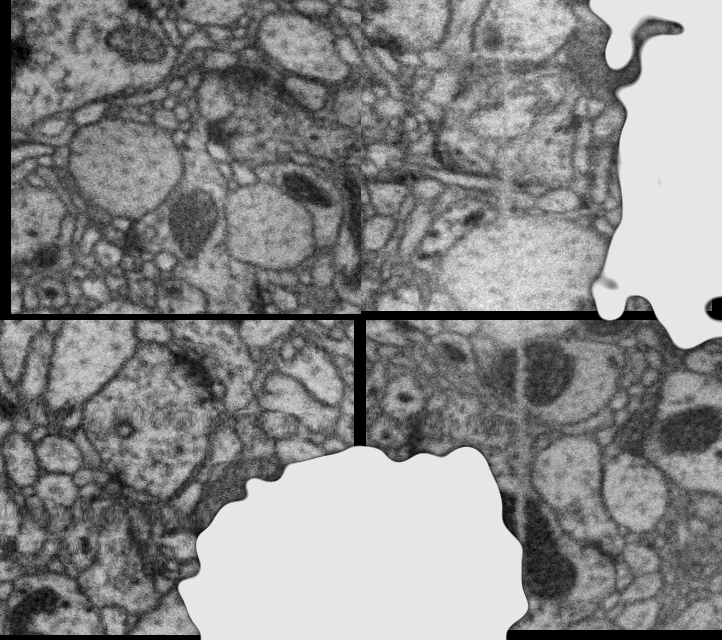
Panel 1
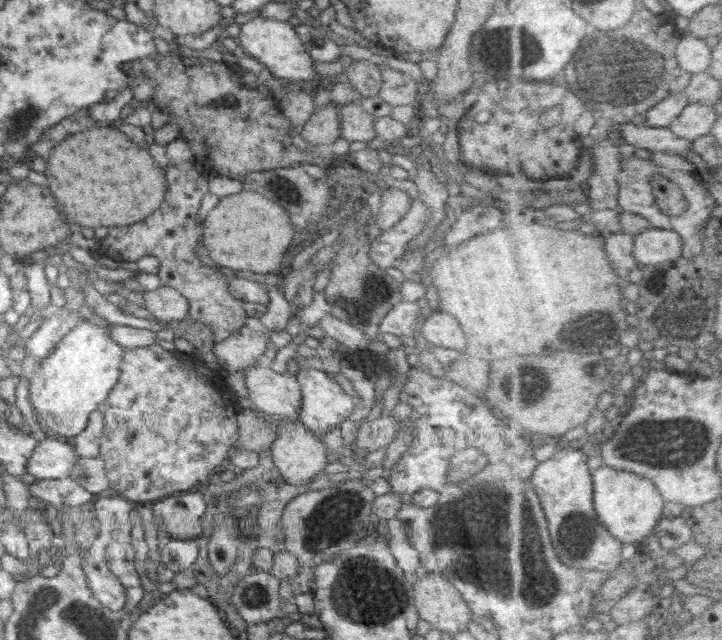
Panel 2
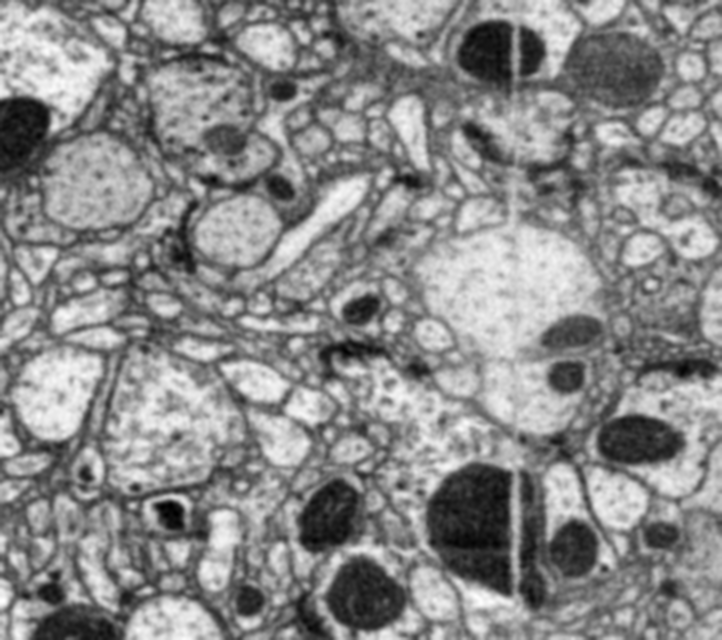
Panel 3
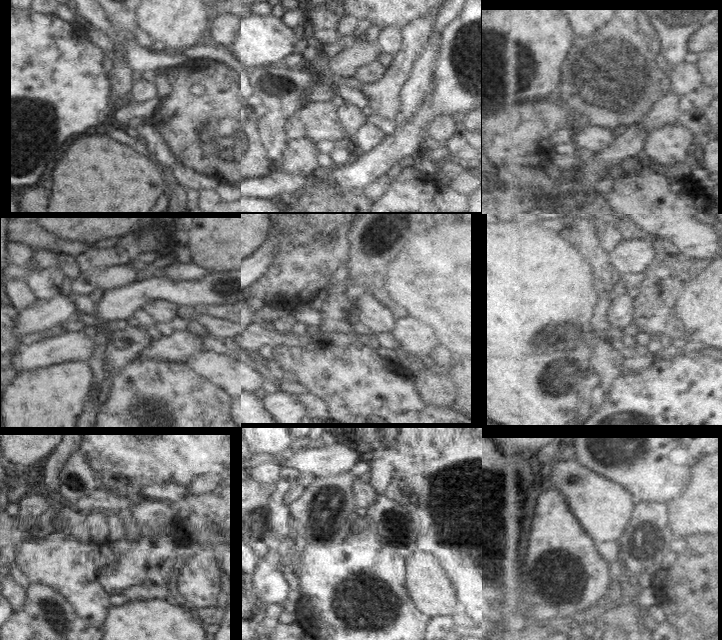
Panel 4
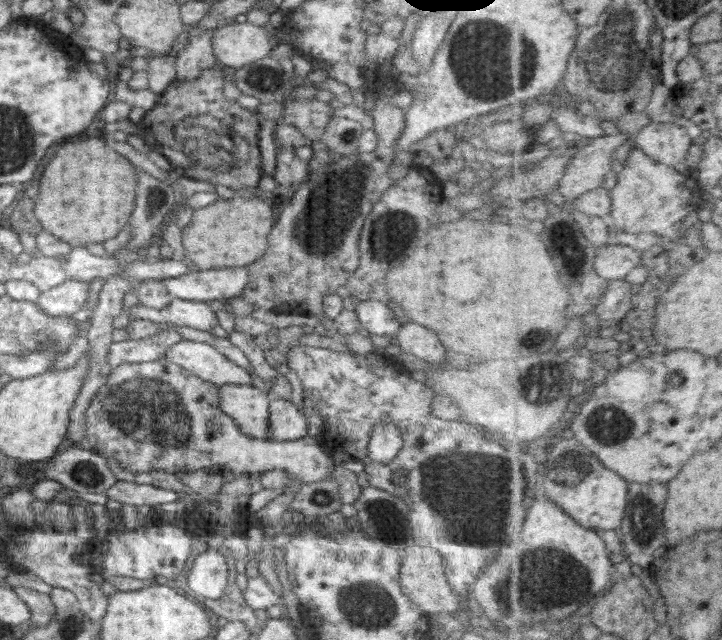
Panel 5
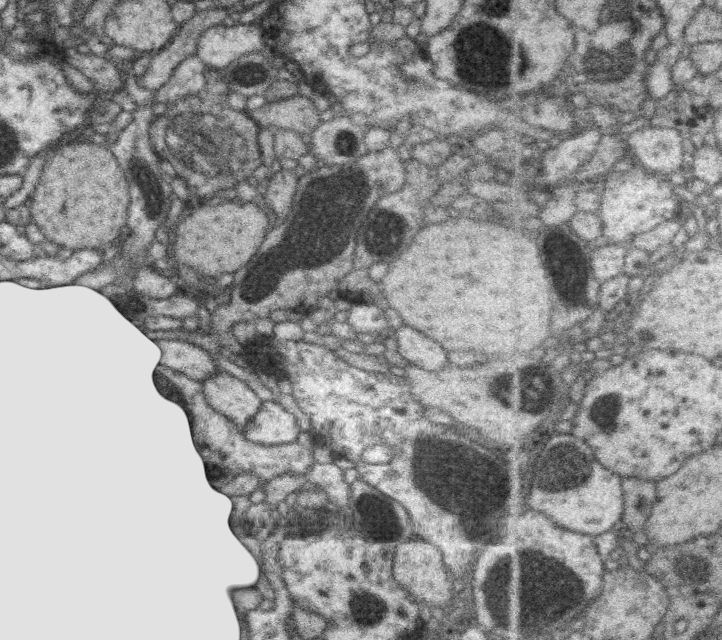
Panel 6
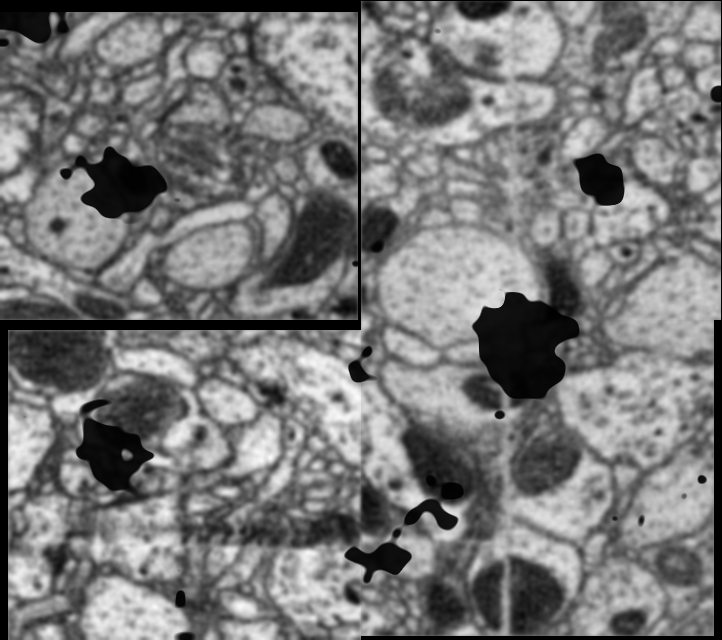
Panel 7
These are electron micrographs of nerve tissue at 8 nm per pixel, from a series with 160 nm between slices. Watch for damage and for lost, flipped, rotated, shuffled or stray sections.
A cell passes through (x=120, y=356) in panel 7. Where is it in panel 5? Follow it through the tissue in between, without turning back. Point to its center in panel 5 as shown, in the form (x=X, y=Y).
(x=206, y=362)

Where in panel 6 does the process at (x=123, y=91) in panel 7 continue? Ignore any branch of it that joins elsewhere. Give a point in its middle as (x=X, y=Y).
(x=161, y=65)

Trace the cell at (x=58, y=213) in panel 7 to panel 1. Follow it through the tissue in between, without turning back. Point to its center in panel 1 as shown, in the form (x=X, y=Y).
(x=144, y=166)

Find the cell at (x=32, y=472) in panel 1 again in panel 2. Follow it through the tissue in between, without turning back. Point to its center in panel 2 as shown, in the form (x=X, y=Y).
(x=11, y=448)

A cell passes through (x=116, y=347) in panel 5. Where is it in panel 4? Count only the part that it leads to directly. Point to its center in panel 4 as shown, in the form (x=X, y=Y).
(x=176, y=349)

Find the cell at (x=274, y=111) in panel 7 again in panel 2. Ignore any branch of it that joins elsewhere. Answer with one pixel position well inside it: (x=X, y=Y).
(x=356, y=125)

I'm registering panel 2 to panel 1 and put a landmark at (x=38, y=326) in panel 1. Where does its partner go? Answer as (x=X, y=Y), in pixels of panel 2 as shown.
(x=45, y=331)

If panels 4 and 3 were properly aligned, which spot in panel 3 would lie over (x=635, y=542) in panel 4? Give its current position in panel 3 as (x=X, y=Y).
(x=640, y=531)

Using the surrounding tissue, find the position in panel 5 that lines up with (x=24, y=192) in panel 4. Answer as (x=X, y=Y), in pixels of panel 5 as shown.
(x=13, y=194)

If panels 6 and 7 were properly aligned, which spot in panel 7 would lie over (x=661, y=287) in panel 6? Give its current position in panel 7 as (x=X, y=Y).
(x=659, y=288)

